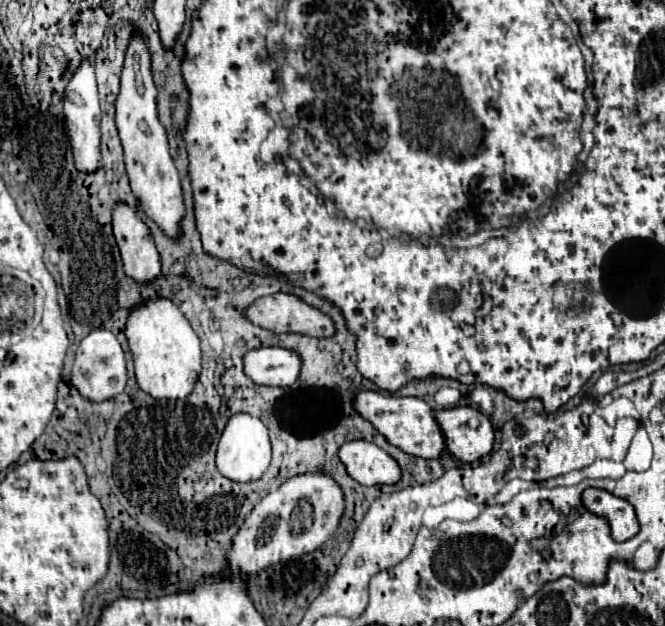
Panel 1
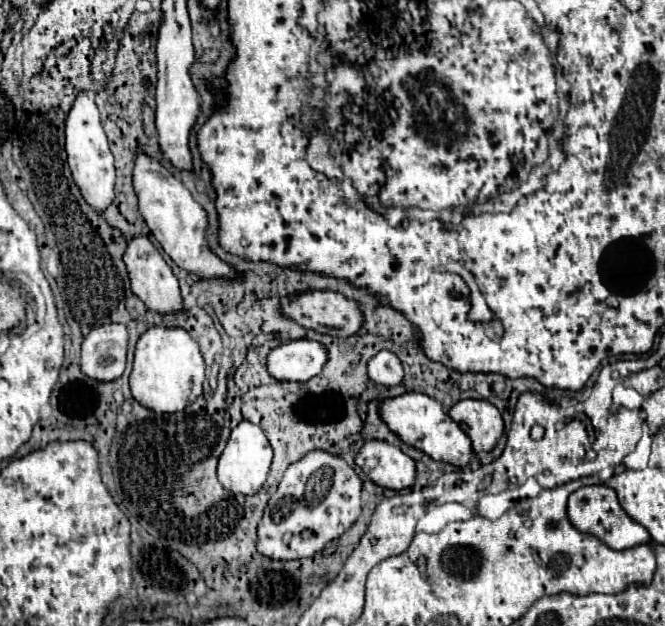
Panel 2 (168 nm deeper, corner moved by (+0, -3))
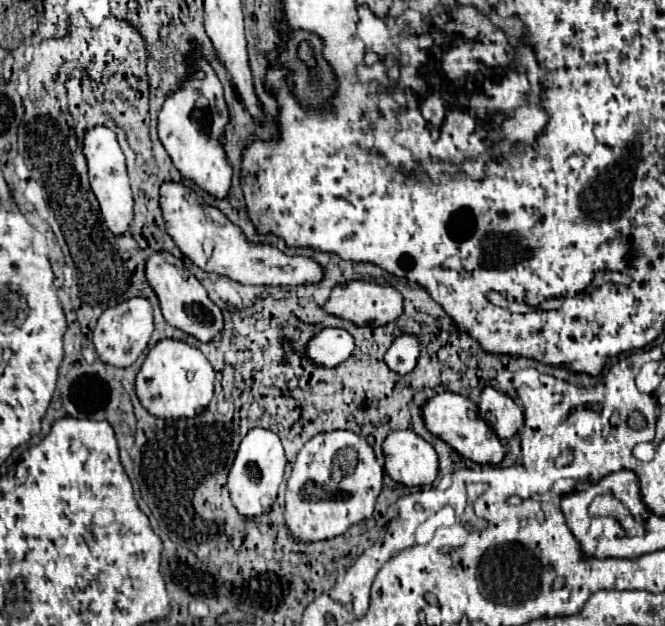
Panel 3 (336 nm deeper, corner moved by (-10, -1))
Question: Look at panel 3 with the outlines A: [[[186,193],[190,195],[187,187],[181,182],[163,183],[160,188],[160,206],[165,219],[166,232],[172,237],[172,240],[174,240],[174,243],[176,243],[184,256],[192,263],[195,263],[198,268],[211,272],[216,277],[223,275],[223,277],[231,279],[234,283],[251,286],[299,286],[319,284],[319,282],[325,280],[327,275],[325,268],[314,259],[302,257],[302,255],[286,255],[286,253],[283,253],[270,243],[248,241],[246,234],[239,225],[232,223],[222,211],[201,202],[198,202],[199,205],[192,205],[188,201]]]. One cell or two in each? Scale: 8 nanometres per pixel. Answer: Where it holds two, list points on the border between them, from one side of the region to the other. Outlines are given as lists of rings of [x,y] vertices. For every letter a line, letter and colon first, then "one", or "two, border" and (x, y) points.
A: one

